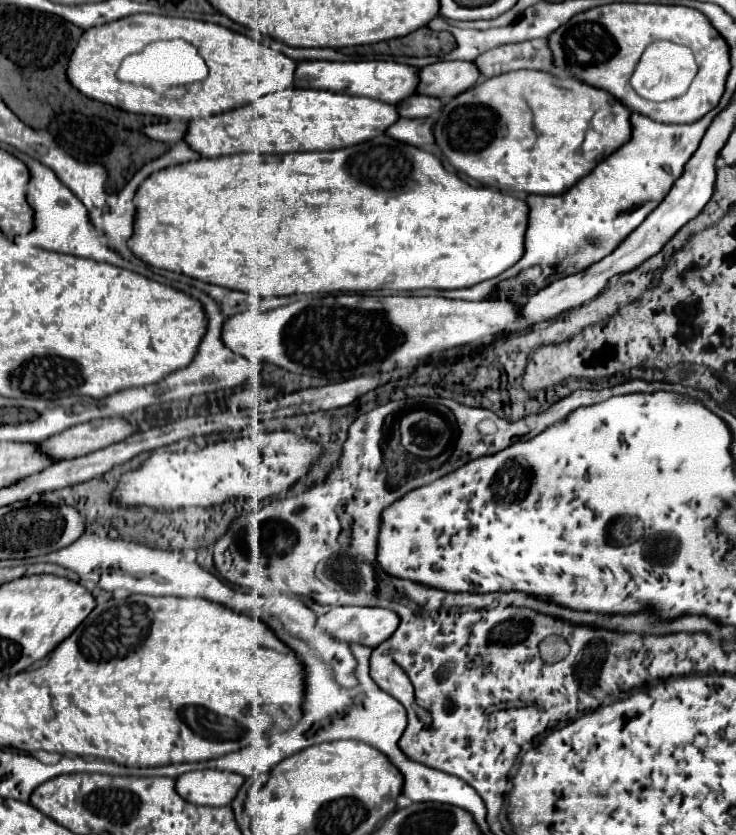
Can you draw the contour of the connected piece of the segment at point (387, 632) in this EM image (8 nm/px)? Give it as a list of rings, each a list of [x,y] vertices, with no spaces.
[[[335,607],[317,621],[317,627],[343,643],[359,643],[375,649],[389,639],[399,625],[397,613],[381,607]]]

